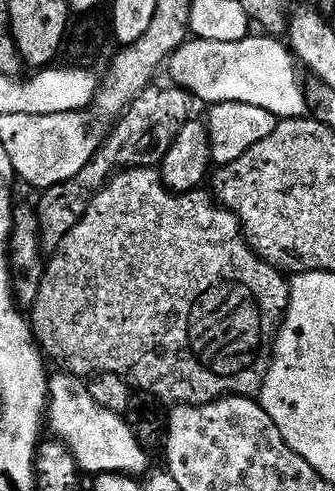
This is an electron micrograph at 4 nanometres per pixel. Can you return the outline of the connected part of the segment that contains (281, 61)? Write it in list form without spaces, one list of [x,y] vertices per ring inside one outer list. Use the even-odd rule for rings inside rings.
[[[254,33],[240,41],[208,41],[192,37],[167,60],[175,86],[184,88],[201,104],[242,103],[268,109],[279,119],[309,114],[307,88],[300,83],[300,65],[287,44],[265,33]]]

